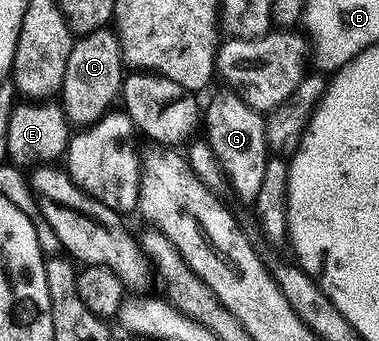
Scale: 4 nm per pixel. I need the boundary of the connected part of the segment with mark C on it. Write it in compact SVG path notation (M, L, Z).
M108 27L89 30L79 36L70 51L60 90L60 105L64 116L76 127L87 127L104 117L113 106L112 101L123 88L124 64L120 41Z

